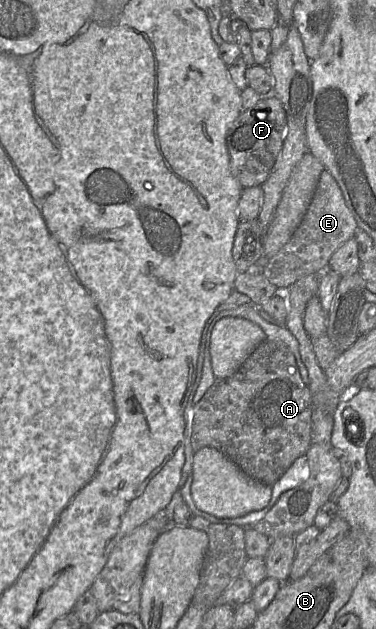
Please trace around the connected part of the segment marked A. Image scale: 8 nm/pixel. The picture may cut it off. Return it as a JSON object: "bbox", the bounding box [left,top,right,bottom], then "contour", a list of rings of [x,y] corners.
{"bbox":[191,340,312,486],"contour":[[[265,340],[262,342],[241,367],[230,377],[216,380],[215,383],[206,391],[199,402],[191,408],[191,446],[194,451],[203,447],[212,447],[218,449],[229,457],[239,469],[250,479],[273,486],[290,468],[296,459],[305,456],[312,442],[312,401],[311,392],[308,385],[305,385],[301,379],[296,360],[288,347],[280,341]]]}

